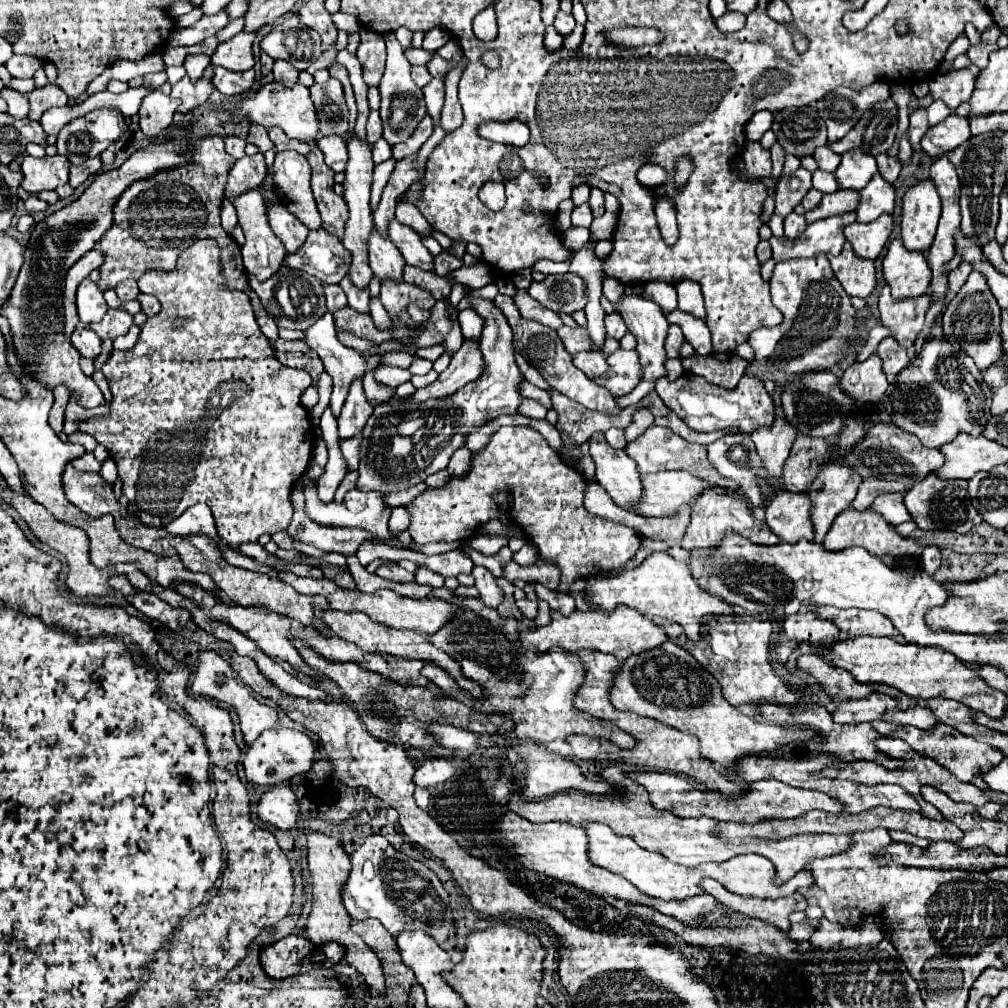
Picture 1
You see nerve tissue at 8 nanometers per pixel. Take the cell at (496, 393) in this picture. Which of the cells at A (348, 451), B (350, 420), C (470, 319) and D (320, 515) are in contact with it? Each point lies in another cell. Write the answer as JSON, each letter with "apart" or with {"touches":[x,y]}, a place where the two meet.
{"A":{"touches":[359,452]},"B":{"touches":[368,419]},"C":{"touches":[482,318]},"D":{"touches":[369,491]}}

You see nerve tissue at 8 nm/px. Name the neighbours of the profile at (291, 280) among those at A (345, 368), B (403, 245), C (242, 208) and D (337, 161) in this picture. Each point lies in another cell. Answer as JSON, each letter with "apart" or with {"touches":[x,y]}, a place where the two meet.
{"A":{"touches":[316,320]},"B":"apart","C":{"touches":[265,278]},"D":"apart"}

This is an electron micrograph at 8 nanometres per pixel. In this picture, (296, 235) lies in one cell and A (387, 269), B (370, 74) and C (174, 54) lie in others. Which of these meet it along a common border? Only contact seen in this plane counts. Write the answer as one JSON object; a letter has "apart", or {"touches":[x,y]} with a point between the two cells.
{"A":"apart","B":"apart","C":"apart"}

